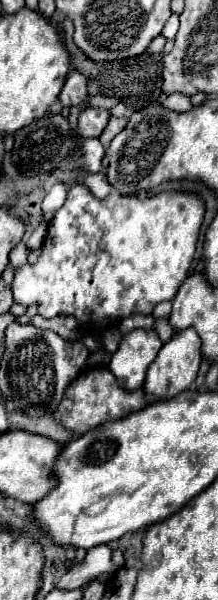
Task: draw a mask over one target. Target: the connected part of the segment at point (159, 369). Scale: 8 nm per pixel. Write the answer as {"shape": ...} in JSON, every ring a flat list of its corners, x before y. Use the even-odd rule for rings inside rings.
{"shape":[[186,328,182,332,176,332,158,352,154,364,150,364,148,374,146,374,146,382,144,382,144,392,154,396,154,398,174,398,176,394,180,394,182,390,186,390,196,374,198,374,198,366,202,360,202,352,200,352,200,338,192,328]]}

